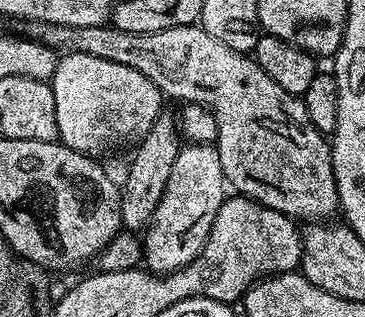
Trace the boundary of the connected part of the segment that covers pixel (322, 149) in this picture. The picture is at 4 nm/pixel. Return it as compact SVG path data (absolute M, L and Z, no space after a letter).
M38 20L28 21L24 25L24 35L31 40L38 40L41 44L46 44L48 48L60 50L62 53L82 52L83 54L91 54L92 57L105 58L110 62L117 62L122 66L131 66L132 69L139 71L151 80L161 92L162 97L173 100L181 100L185 104L202 104L204 108L209 109L213 114L213 120L217 124L217 138L215 147L219 154L219 162L223 162L223 174L225 175L226 185L234 193L251 198L255 202L259 202L263 206L271 206L271 210L279 210L284 216L291 216L298 222L325 222L330 219L332 212L338 211L337 202L337 183L335 182L335 174L333 173L333 154L331 151L330 141L327 139L326 133L320 132L319 129L311 122L311 118L307 114L307 106L304 99L299 96L287 94L287 90L283 90L283 86L277 85L273 79L267 74L267 70L263 70L257 65L256 59L252 55L244 52L236 52L231 50L231 46L223 46L223 42L218 42L216 38L211 38L211 34L207 34L207 30L203 30L200 23L188 24L187 26L175 26L171 30L159 30L155 34L127 34L123 30L112 26L100 24L99 26L59 26L58 24L48 24L47 22L39 22Z

